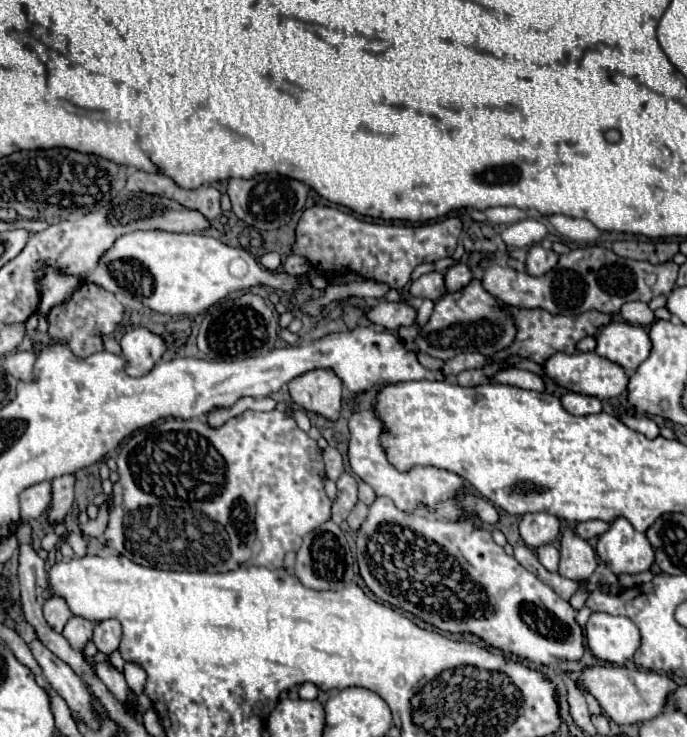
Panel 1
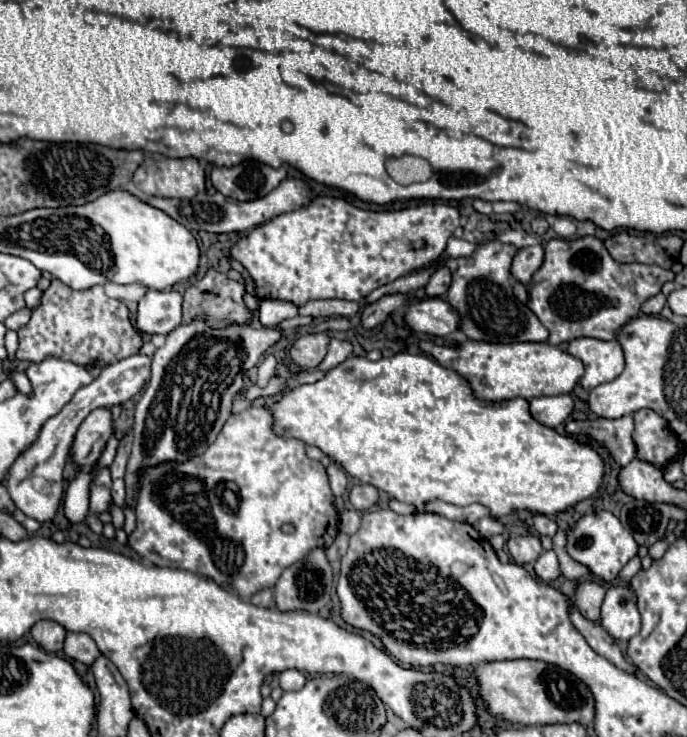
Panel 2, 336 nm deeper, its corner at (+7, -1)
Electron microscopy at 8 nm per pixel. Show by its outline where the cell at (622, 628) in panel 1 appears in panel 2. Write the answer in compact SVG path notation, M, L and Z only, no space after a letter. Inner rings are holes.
M629 584L607 586L601 606L601 626L615 640L629 640L639 634L641 616L637 610L637 598Z

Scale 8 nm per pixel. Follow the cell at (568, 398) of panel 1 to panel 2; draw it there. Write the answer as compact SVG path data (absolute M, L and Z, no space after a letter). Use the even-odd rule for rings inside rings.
M561 394L561 396L541 396L541 398L533 398L529 402L529 412L531 416L549 426L549 428L559 428L567 422L567 416L573 410L573 400L569 394Z

